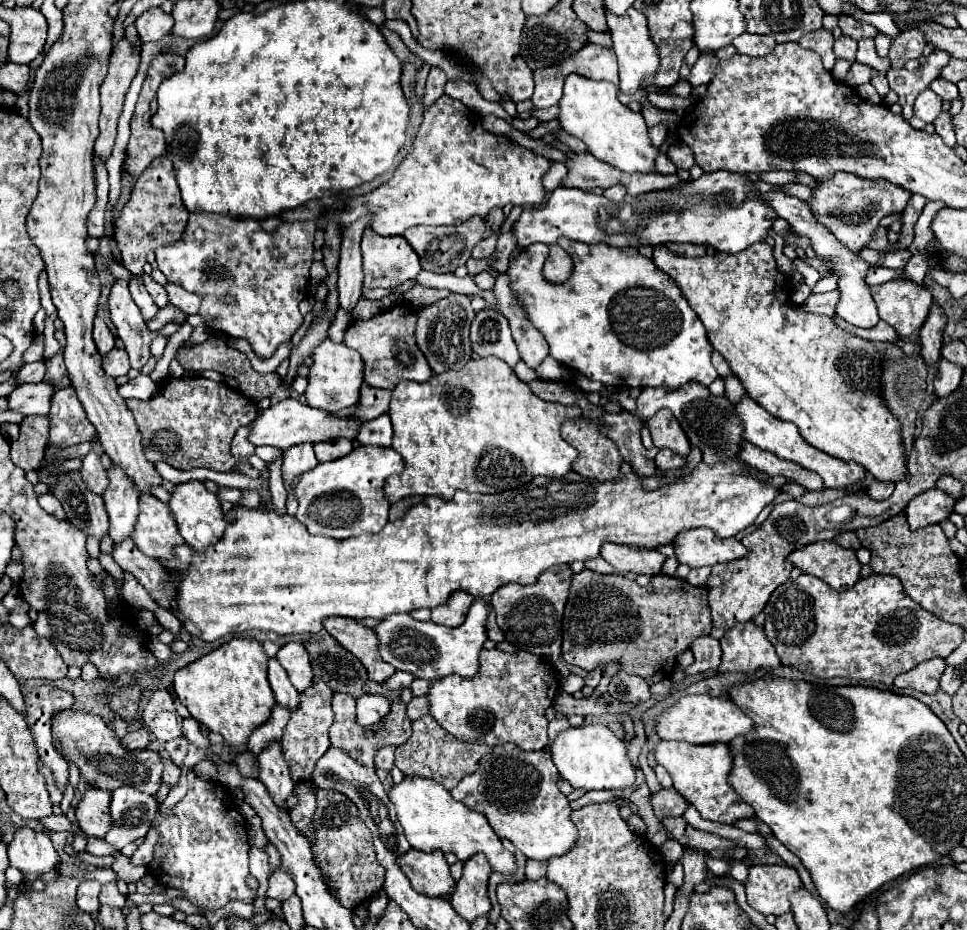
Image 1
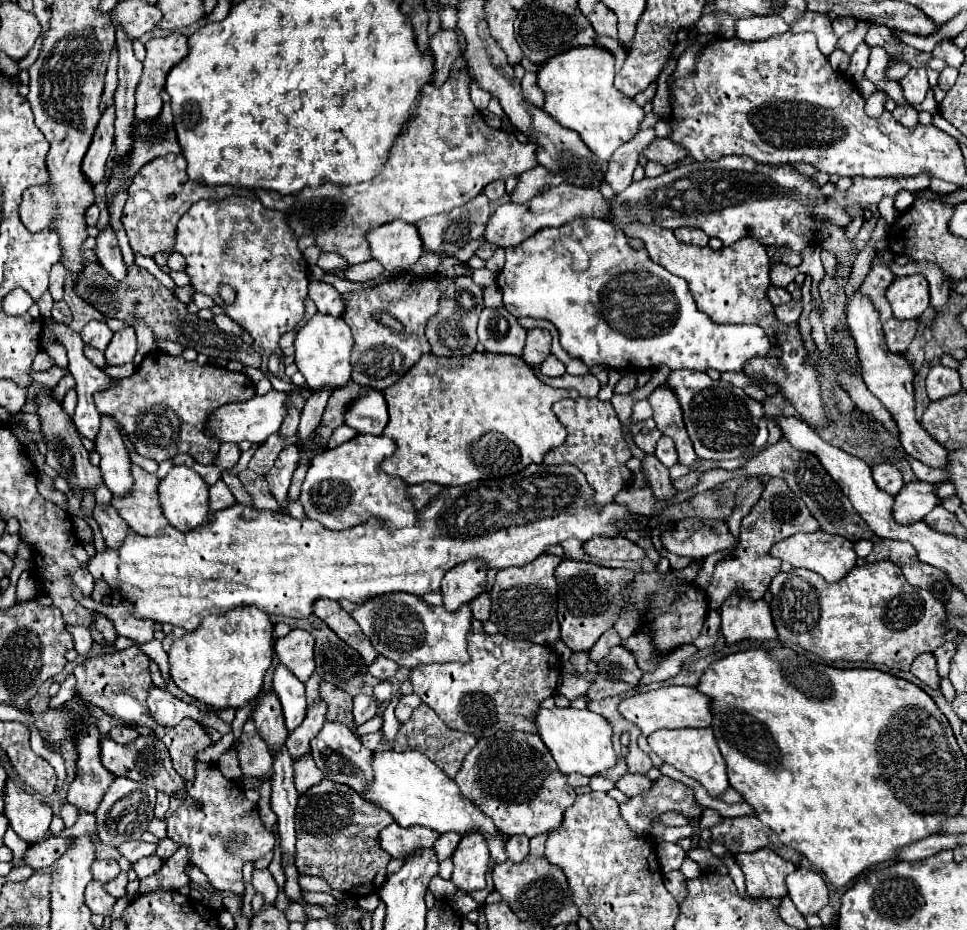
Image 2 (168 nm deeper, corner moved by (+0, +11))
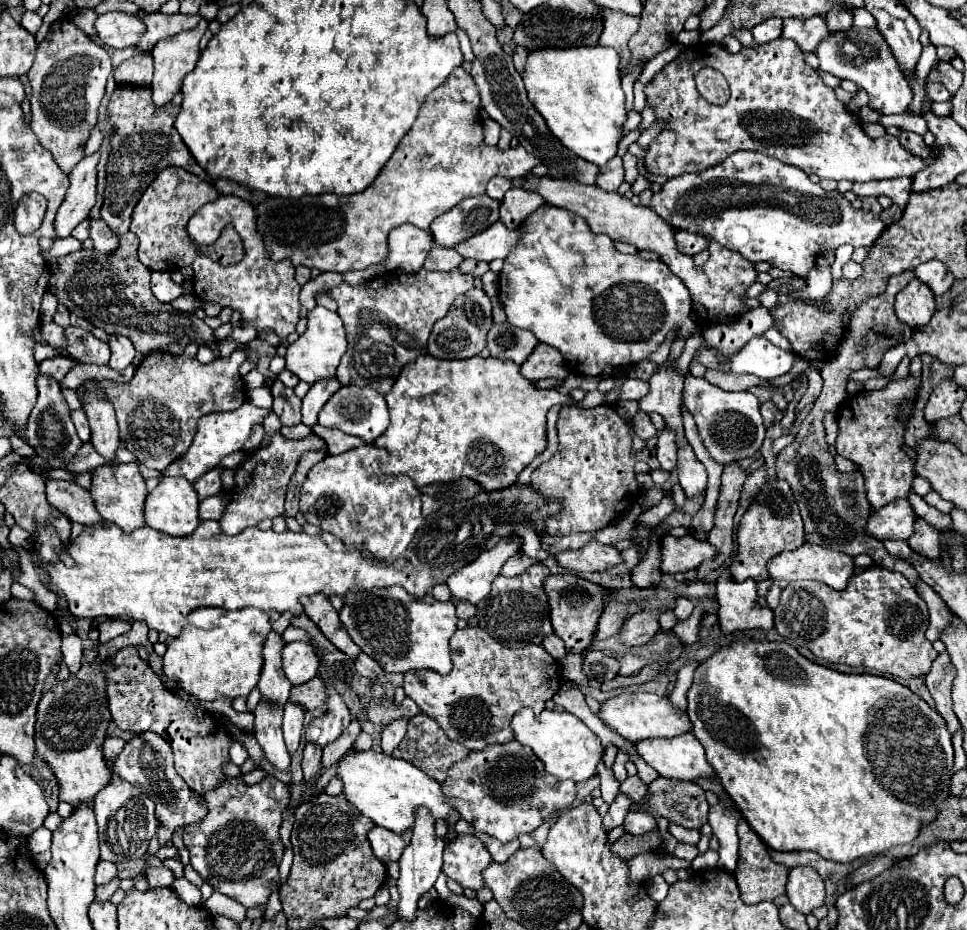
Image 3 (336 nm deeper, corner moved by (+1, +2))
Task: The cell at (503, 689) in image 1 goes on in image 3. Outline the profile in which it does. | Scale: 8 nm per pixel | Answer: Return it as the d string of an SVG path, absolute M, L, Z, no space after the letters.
M480 627L458 629L450 645L454 669L448 675L436 671L408 671L404 675L404 691L452 741L460 741L472 751L480 751L492 743L512 741L512 717L524 707L540 713L544 703L560 689L556 659L548 655L542 645L508 649Z

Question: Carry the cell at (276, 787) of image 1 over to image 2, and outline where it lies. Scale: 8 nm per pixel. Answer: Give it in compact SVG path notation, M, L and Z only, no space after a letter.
M261 692L259 704L253 712L253 720L257 724L259 734L267 742L269 750L279 750L287 738L287 728L283 722L283 712L281 712L281 702L277 694L271 692Z

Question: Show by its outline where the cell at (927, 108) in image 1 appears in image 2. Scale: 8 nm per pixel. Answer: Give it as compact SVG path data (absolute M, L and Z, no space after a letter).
M911 68L901 80L901 90L903 96L907 98L909 104L921 104L925 100L925 94L929 90L929 82L927 82L927 72L923 68Z

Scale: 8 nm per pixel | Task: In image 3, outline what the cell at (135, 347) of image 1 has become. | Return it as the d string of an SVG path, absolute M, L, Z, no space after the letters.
M90 219L90 237L94 241L94 249L100 253L112 253L120 245L120 239L110 231L110 227L102 219Z

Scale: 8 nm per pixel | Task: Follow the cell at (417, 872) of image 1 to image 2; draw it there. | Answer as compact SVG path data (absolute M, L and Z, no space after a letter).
M395 822L379 832L381 848L391 854L391 858L405 858L421 848L431 848L439 834L425 826L401 828Z

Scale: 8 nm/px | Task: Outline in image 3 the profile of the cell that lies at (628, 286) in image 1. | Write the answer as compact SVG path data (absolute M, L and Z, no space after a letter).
M542 205L542 207L538 207L538 209L522 223L522 239L520 239L520 243L516 245L516 249L512 251L512 255L504 259L504 269L502 269L502 273L500 273L498 297L500 297L502 305L504 305L508 323L512 323L514 327L532 331L532 333L536 335L538 341L548 343L550 347L556 347L556 349L562 353L562 357L564 357L568 369L570 369L572 373L578 371L580 375L600 375L606 367L610 367L610 369L628 369L628 367L632 367L630 363L636 365L636 363L640 363L640 361L646 361L646 359L648 359L648 357L666 341L666 335L668 335L674 327L676 327L676 337L680 337L680 339L688 339L688 337L692 337L694 333L700 337L700 347L696 349L694 361L702 363L706 369L712 369L712 371L752 373L752 375L756 375L756 377L768 381L768 379L774 379L774 377L780 377L780 375L788 373L788 371L792 369L792 363L794 363L794 355L792 355L792 353L786 353L786 351L778 349L778 347L772 345L764 335L752 337L746 345L742 345L742 347L740 347L734 355L730 355L730 357L726 357L720 349L710 347L708 341L706 341L704 335L702 335L702 327L700 327L698 321L692 317L692 299L690 299L690 291L686 289L686 285L684 285L676 275L672 275L672 273L668 271L668 267L666 267L662 261L648 261L648 259L642 259L642 257L638 257L638 255L622 255L622 253L618 253L618 251L614 249L614 243L612 243L612 239L610 239L608 235L594 235L592 229L588 227L588 223L586 223L584 219L580 219L576 213L566 211L566 209L560 209L560 207L552 207L552 205Z

